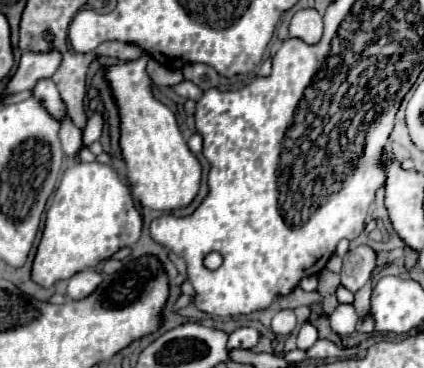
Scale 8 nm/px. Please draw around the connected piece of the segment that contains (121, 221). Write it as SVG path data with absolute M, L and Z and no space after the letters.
M79 161L63 173L53 195L31 277L43 287L69 279L75 271L89 269L109 259L121 247L135 245L141 237L141 227L141 213L131 199L129 187L119 179L117 169L105 163Z

